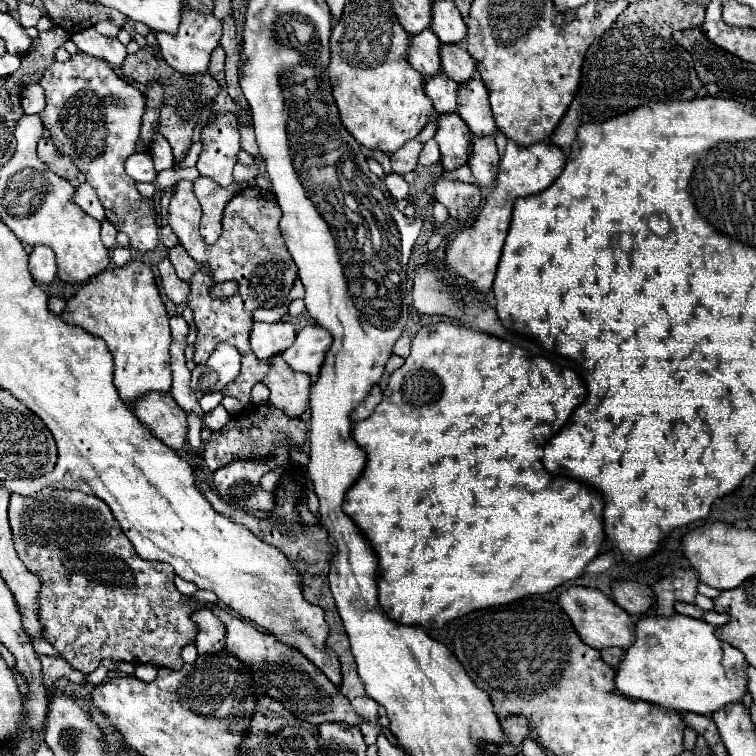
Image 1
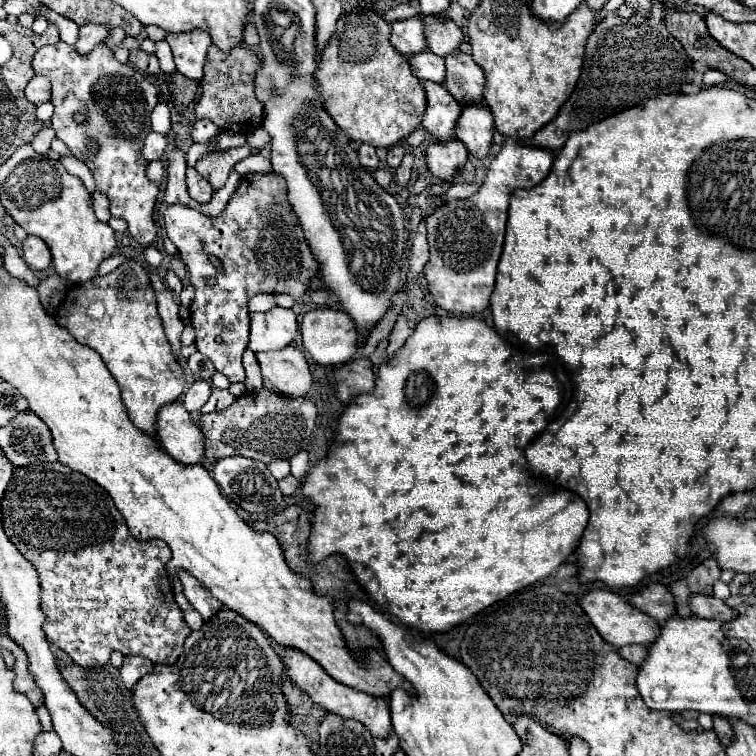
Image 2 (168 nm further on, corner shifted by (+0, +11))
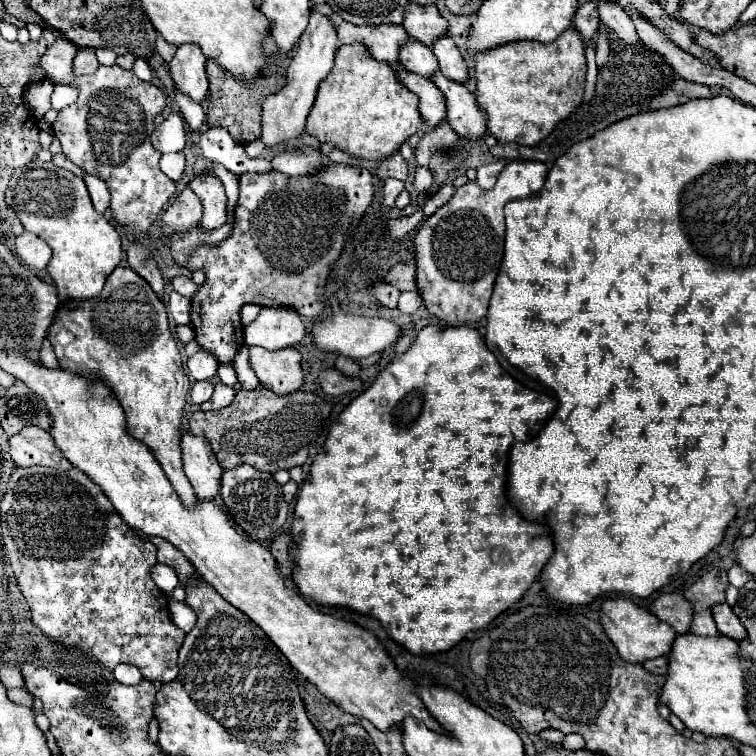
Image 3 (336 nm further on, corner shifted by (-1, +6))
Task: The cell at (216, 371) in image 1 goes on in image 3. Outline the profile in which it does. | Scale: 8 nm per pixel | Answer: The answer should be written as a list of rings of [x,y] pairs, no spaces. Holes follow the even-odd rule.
[[[198,350],[192,358],[188,358],[188,370],[194,380],[210,380],[218,370],[218,362],[210,358],[208,352]]]

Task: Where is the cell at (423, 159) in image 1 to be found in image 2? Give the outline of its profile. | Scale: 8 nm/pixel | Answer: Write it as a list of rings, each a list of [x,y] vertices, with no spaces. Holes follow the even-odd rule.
[[[405,155],[403,163],[395,169],[395,183],[397,185],[407,185],[411,179],[411,169],[413,169],[413,155]]]

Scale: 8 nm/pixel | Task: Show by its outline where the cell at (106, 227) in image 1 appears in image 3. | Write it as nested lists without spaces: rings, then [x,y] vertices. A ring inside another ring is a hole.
[[[88,174],[84,176],[84,182],[88,186],[88,192],[92,196],[92,204],[94,204],[96,212],[104,214],[108,210],[108,206],[110,206],[110,194],[108,194],[106,182],[96,178],[96,176],[88,176]]]

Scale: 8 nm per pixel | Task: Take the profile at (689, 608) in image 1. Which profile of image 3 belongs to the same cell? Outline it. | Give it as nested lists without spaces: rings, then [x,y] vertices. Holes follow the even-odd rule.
[[[724,602],[724,604],[714,604],[712,606],[712,616],[714,622],[718,626],[718,632],[722,632],[724,636],[730,636],[734,640],[744,640],[746,638],[746,630],[742,626],[742,622],[738,620],[738,616],[732,612],[732,608]]]

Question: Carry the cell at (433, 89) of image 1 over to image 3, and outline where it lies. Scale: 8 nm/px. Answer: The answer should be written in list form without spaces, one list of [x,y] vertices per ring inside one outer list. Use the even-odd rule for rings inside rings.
[[[416,40],[402,46],[400,64],[404,66],[404,70],[424,76],[424,78],[430,78],[438,70],[438,62],[436,62],[434,52]]]

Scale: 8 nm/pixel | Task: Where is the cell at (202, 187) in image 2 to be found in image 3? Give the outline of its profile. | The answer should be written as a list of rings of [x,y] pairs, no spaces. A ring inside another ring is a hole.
[[[186,186],[174,204],[164,212],[162,216],[162,234],[168,240],[174,232],[186,232],[186,228],[192,228],[202,218],[202,202],[192,192],[190,186]]]

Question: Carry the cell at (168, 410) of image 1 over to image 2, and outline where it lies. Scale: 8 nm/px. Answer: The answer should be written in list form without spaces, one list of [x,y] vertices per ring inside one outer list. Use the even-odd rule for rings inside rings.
[[[179,401],[161,407],[157,415],[157,437],[163,449],[183,465],[203,463],[205,437]]]

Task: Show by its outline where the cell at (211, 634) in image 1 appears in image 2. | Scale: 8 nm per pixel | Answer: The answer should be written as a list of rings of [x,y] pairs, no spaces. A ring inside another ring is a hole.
[[[177,571],[179,581],[183,583],[183,593],[189,599],[189,603],[203,615],[203,619],[207,621],[207,617],[211,619],[215,615],[215,611],[219,611],[223,605],[211,595],[209,589],[205,589],[197,579],[191,577],[191,573],[187,571]]]

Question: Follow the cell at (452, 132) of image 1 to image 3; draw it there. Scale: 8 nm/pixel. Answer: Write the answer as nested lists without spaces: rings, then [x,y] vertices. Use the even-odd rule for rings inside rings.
[[[394,62],[392,68],[396,70],[402,84],[408,90],[416,92],[416,96],[420,98],[420,114],[422,114],[424,122],[430,128],[436,128],[446,118],[446,98],[440,92],[440,88],[432,80],[428,80],[424,76],[408,74],[408,70],[402,70],[402,66],[398,62]]]

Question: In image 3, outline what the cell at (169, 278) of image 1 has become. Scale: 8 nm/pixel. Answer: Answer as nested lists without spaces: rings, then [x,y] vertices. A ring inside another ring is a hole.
[[[174,292],[168,298],[168,308],[176,324],[190,324],[190,298]]]

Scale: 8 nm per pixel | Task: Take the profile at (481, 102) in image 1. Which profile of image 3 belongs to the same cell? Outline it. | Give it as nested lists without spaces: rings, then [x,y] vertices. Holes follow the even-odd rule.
[[[448,36],[440,38],[432,46],[432,52],[434,52],[434,56],[440,62],[440,72],[446,78],[450,78],[454,82],[460,82],[460,84],[466,84],[466,80],[470,78],[468,66],[466,66],[466,62],[464,62],[464,58],[462,58],[462,54],[456,48],[456,44],[454,44],[452,38],[448,38]]]

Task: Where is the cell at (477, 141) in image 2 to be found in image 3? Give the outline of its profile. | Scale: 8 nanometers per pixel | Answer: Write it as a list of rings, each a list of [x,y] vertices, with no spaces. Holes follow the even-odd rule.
[[[440,72],[432,76],[432,82],[446,96],[446,120],[452,130],[466,142],[482,140],[486,136],[486,112],[476,102],[476,94],[472,94],[464,84],[444,78]]]

